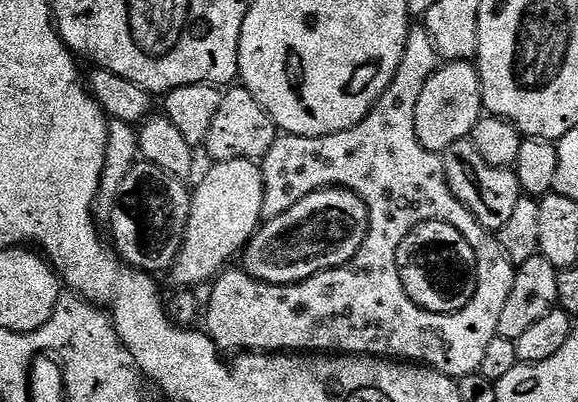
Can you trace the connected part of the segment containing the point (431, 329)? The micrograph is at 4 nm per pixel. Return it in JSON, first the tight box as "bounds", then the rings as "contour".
{"bounds":[202,25,516,381],"contour":[[[416,25],[408,32],[408,40],[402,53],[402,61],[398,65],[398,73],[390,81],[390,85],[382,93],[382,97],[376,102],[371,113],[358,125],[346,129],[342,133],[323,135],[307,139],[301,135],[281,134],[274,141],[274,145],[268,150],[262,160],[264,173],[264,204],[262,216],[265,220],[278,217],[286,213],[302,197],[306,197],[315,191],[322,191],[325,187],[342,187],[345,191],[353,191],[368,207],[368,232],[366,241],[362,241],[362,249],[346,265],[335,267],[329,271],[320,271],[309,279],[303,279],[301,283],[263,283],[254,277],[250,277],[242,269],[228,269],[223,272],[211,284],[212,292],[206,299],[206,310],[202,315],[202,323],[209,335],[220,348],[221,352],[229,353],[339,353],[342,355],[375,355],[387,357],[393,361],[407,361],[417,365],[433,367],[436,371],[448,375],[459,381],[467,375],[477,374],[482,365],[482,357],[486,353],[490,341],[498,335],[498,321],[502,321],[502,309],[506,309],[506,297],[512,288],[512,282],[516,276],[515,270],[504,267],[509,266],[508,258],[500,248],[500,240],[493,232],[487,231],[484,226],[454,197],[450,185],[446,181],[446,169],[443,158],[437,152],[426,149],[422,141],[418,141],[418,133],[414,129],[414,109],[418,109],[418,97],[422,97],[422,89],[426,89],[426,81],[435,73],[438,66],[438,56],[434,49],[434,41],[430,41],[430,33],[422,25]]]}

